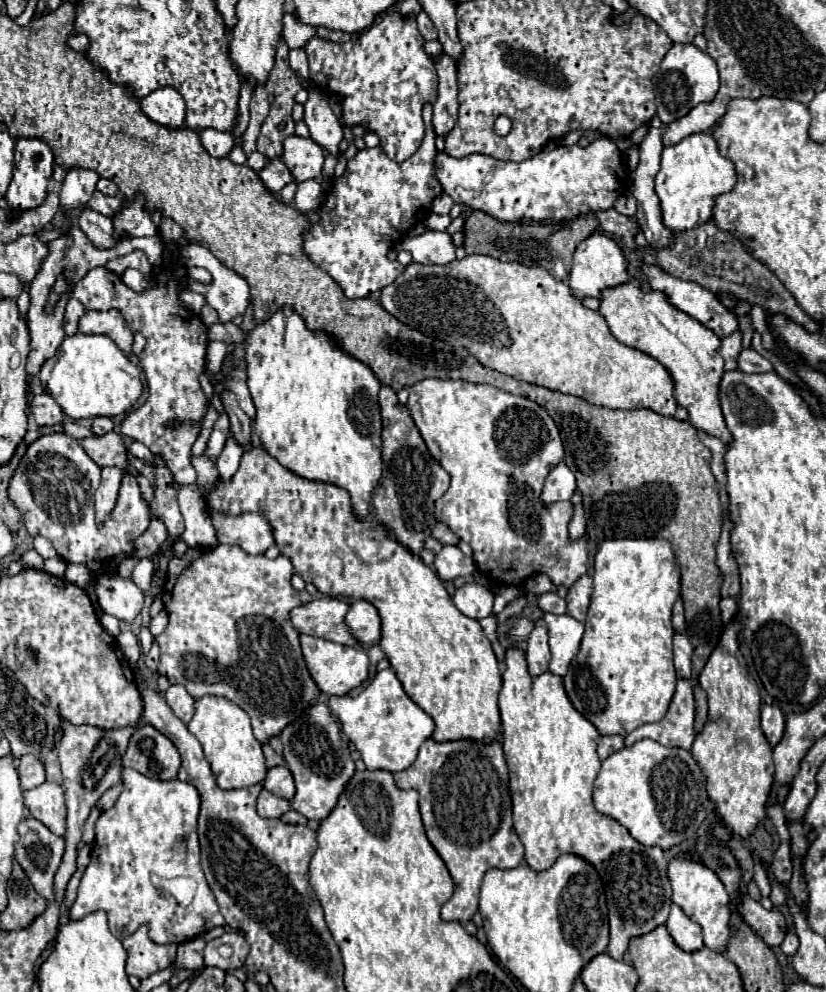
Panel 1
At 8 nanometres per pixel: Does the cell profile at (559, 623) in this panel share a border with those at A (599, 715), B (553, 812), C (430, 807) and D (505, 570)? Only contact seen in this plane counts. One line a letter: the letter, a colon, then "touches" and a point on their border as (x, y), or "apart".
A: touches (577, 651)
B: touches (553, 673)
C: apart
D: apart

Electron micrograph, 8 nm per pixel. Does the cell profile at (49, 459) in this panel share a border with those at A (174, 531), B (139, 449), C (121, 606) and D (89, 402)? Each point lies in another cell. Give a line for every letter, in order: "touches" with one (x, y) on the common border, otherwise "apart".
A: touches (150, 510)
B: apart
C: touches (106, 574)
D: apart

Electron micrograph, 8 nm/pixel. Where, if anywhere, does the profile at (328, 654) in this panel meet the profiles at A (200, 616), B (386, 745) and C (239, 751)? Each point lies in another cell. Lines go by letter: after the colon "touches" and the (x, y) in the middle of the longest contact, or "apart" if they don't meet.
A: touches (307, 667)
B: touches (336, 695)
C: apart

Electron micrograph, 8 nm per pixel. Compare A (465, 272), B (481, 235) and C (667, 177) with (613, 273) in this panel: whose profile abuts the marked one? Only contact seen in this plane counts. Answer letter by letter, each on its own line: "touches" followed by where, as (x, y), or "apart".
A: touches (571, 291)
B: touches (575, 251)
C: apart

